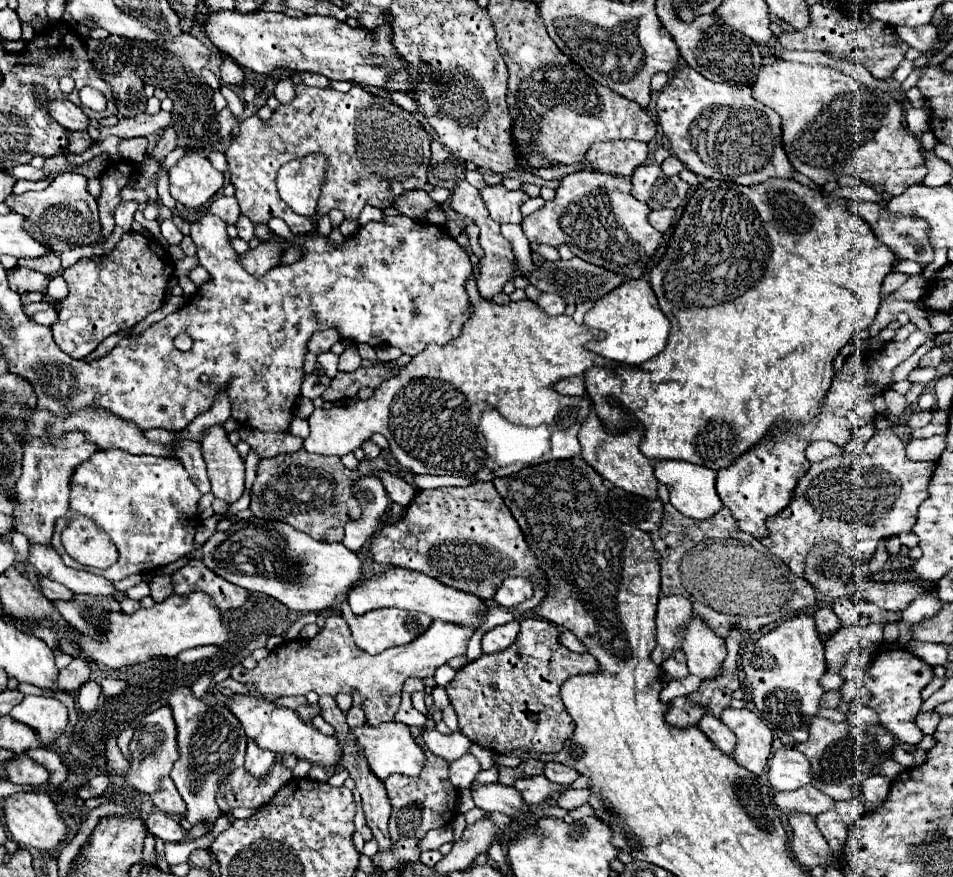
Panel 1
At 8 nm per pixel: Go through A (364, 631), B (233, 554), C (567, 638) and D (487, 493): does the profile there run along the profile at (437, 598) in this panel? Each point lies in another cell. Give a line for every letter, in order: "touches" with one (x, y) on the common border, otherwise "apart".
A: touches (393, 607)
B: touches (353, 587)
C: apart
D: touches (442, 583)

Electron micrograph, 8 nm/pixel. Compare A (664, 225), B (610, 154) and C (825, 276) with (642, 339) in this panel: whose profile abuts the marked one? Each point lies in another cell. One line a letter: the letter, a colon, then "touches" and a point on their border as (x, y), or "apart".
A: apart
B: apart
C: touches (666, 318)

